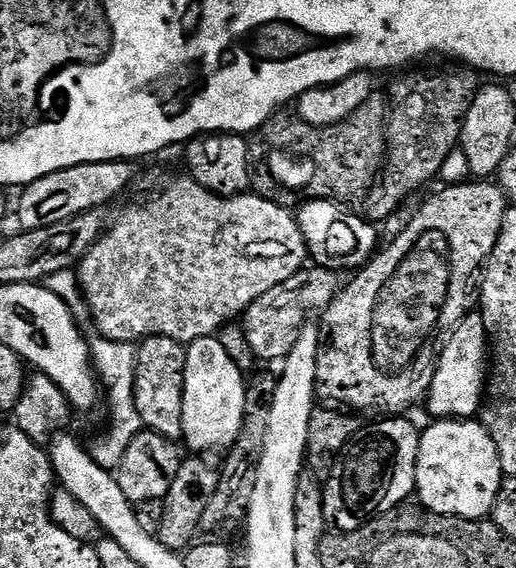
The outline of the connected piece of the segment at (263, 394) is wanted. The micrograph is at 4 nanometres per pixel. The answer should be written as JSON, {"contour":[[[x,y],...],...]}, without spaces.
{"contour":[[[256,371],[250,377],[247,384],[247,415],[249,419],[244,423],[243,432],[236,440],[235,444],[226,453],[227,465],[222,465],[219,473],[219,481],[217,482],[217,490],[213,494],[213,498],[209,498],[209,506],[205,506],[205,514],[201,518],[201,529],[204,533],[215,532],[218,528],[223,528],[226,524],[231,524],[234,520],[242,521],[249,510],[249,502],[253,502],[253,486],[257,486],[257,466],[261,462],[261,454],[263,453],[263,440],[267,436],[267,429],[263,423],[267,419],[267,414],[273,402],[273,394],[277,394],[277,386],[279,381],[276,373]]]}

